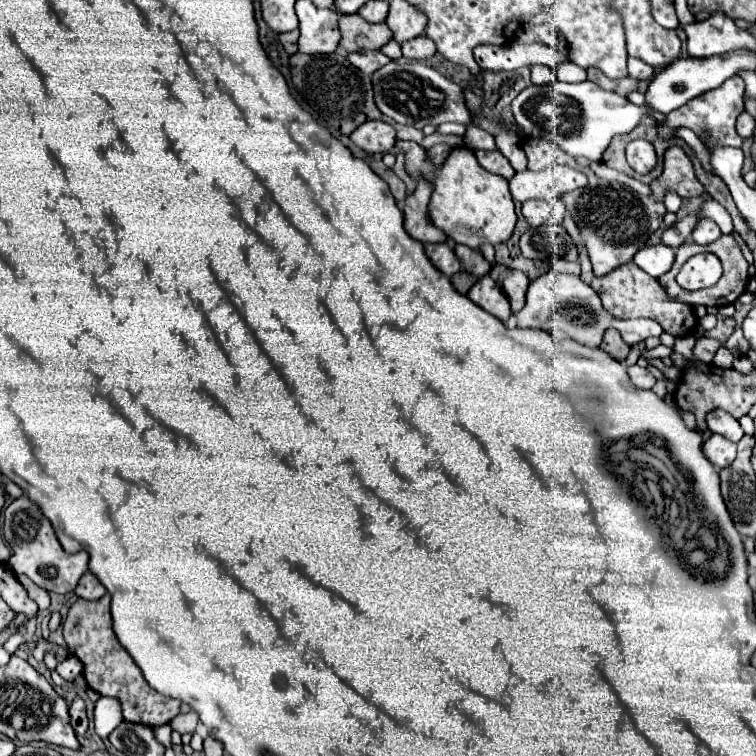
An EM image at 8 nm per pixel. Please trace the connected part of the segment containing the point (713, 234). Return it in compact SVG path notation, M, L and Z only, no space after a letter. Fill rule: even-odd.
M700 220L698 222L698 226L694 228L694 232L692 232L692 240L696 242L696 244L710 244L710 242L714 242L716 238L720 238L720 228L716 226L716 222L712 222L712 220Z

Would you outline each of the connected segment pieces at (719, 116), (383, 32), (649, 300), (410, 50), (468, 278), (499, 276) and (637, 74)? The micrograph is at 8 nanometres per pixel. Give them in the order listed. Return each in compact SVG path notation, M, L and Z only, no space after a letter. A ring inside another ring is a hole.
M740 76L728 78L720 88L714 88L712 92L706 92L704 96L698 96L696 100L690 100L682 108L676 108L676 112L670 112L666 116L666 124L658 126L660 138L672 138L672 130L686 126L698 136L704 136L710 144L722 144L722 146L740 146L742 138L736 132L736 118L742 114L742 96L744 96L744 82Z
M360 14L340 16L340 48L346 52L378 50L392 40L392 30L386 24L370 24Z
M634 262L612 270L612 274L594 278L592 288L602 298L604 308L608 308L608 312L612 312L616 318L652 318L664 328L664 332L672 336L684 336L690 332L694 334L694 330L698 328L698 316L694 308L676 298L670 298L660 286L660 282L652 280L652 276L648 276L646 272L640 272Z
M420 34L420 36L404 42L402 52L404 52L404 58L424 60L424 58L430 58L436 54L436 44L426 34Z
M460 270L460 272L456 272L456 276L450 278L450 282L452 282L452 286L454 286L460 294L466 294L466 292L478 282L478 278L472 276L472 274L468 274L468 272L464 272L464 270Z
M496 264L492 270L492 278L496 278L496 282L502 286L504 294L510 300L512 312L518 312L524 308L526 304L526 288L528 288L528 276L520 270L512 270L508 266L500 266Z
M628 58L628 74L636 80L650 80L654 76L654 68L638 58Z

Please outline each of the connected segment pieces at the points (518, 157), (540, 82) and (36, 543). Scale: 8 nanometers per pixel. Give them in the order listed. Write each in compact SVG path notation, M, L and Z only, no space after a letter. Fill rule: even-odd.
M501 133L494 136L498 150L508 158L508 162L512 164L512 168L516 172L524 172L526 170L526 154L520 146L520 138L514 134Z
M532 66L532 84L534 86L544 86L544 84L552 84L556 82L556 72L552 72L550 68L544 66Z
M20 496L4 510L2 534L14 552L8 560L8 568L12 568L16 576L26 574L34 584L38 584L48 592L56 592L56 594L74 592L74 588L78 586L78 580L88 570L86 552L76 552L76 554L64 552L54 534L50 520L40 512L40 508L28 496Z

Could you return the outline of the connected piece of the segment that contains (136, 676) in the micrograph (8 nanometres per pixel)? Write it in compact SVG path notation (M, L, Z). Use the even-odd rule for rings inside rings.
M102 596L100 600L76 600L70 606L70 612L62 624L62 634L68 650L84 664L84 678L92 690L100 696L118 698L122 704L122 718L132 724L144 726L162 726L168 724L176 714L180 714L180 700L166 698L154 692L144 680L140 668L130 658L130 654L118 642L112 630L110 616L110 596Z

